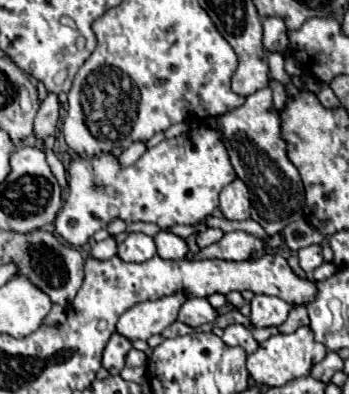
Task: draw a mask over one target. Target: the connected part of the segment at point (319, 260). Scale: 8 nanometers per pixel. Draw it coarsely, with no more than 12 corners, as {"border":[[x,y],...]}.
{"border":[[307,246],[299,252],[301,268],[311,270],[323,264],[321,246]]}

